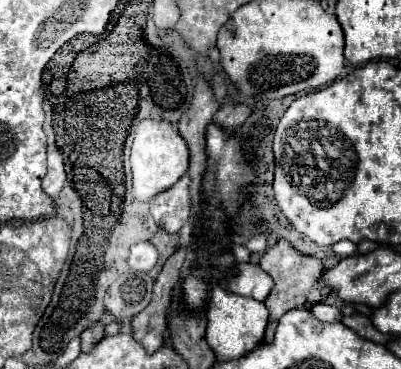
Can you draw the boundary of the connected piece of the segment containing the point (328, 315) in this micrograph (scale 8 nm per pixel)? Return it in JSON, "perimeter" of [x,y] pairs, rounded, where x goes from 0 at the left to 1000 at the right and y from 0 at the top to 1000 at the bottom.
{"perimeter":[[[788,821],[773,832],[773,848],[798,864],[798,870],[813,870],[813,875],[828,875],[828,870],[848,870],[853,864],[853,848],[843,843],[843,832],[833,827],[813,827],[813,821]]]}

